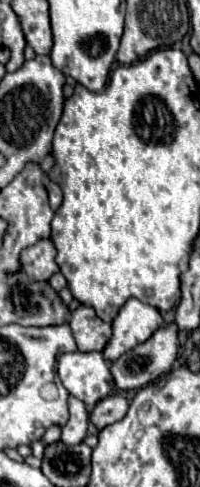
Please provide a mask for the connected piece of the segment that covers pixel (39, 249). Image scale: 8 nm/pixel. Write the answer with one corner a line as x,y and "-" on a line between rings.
44,239
22,251
22,265
30,279
48,281
54,273
60,271
54,257
56,257
56,249
52,241

